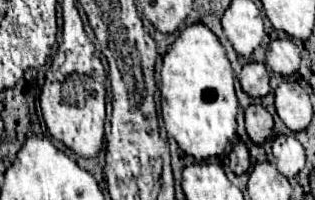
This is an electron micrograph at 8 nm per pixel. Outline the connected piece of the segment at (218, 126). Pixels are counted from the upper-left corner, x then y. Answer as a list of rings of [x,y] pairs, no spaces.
[[[194,23],[186,27],[180,37],[172,43],[170,51],[164,55],[164,67],[162,67],[162,119],[168,137],[176,139],[178,147],[192,155],[194,159],[210,159],[224,153],[224,147],[230,143],[230,139],[236,133],[236,113],[238,113],[238,99],[234,93],[234,71],[230,67],[230,61],[226,57],[224,47],[220,45],[218,37],[202,23]]]

